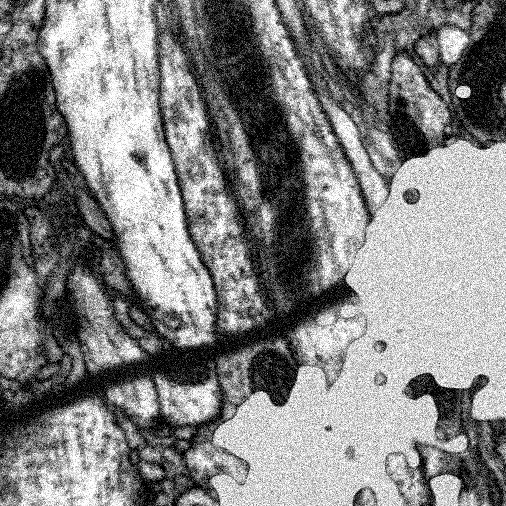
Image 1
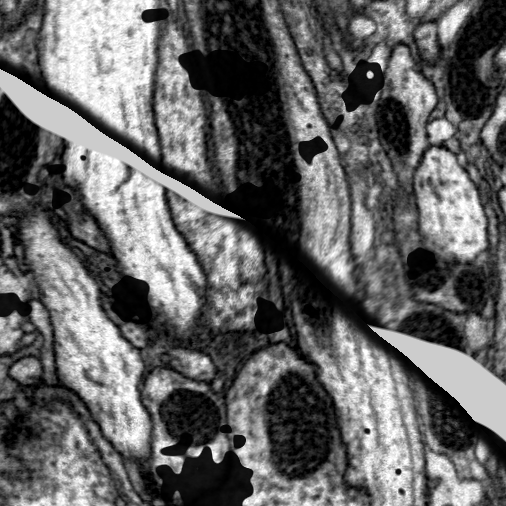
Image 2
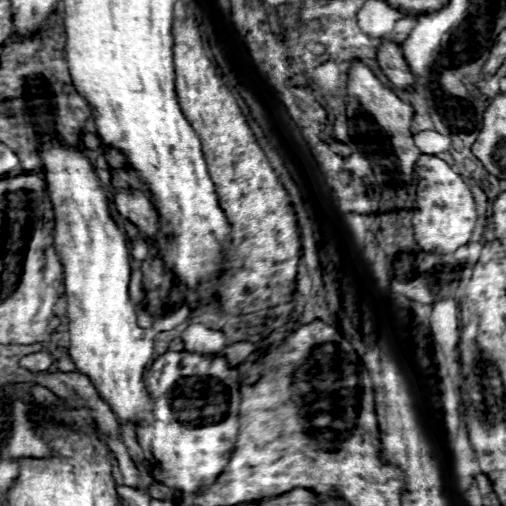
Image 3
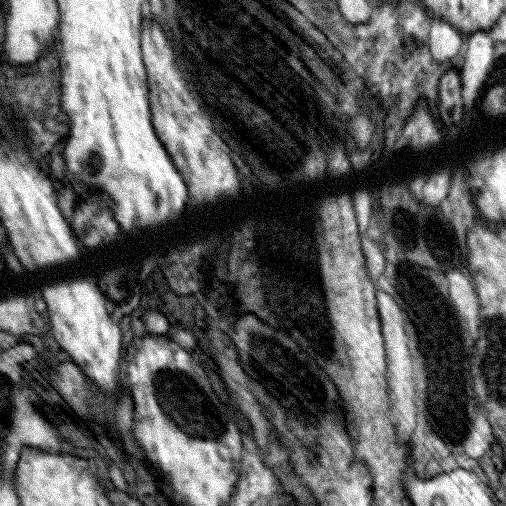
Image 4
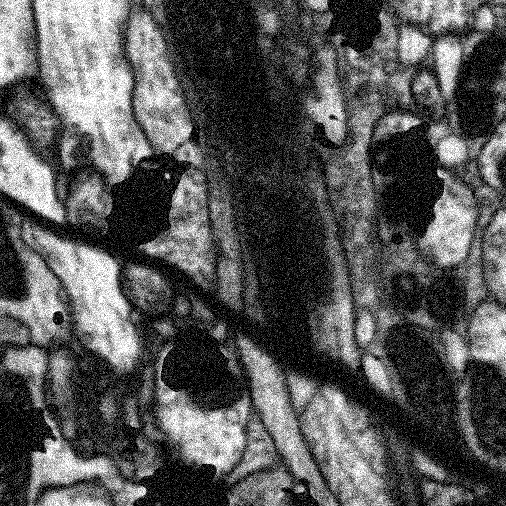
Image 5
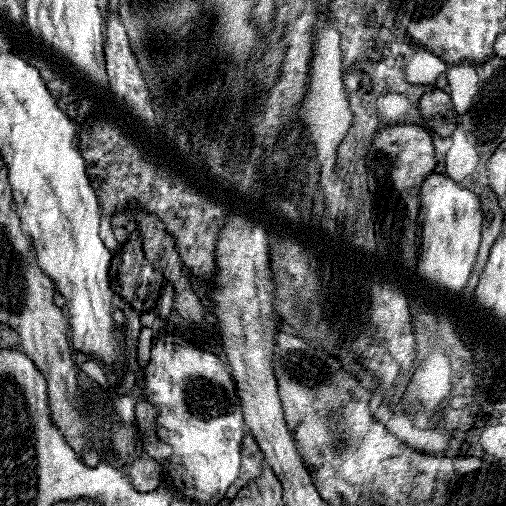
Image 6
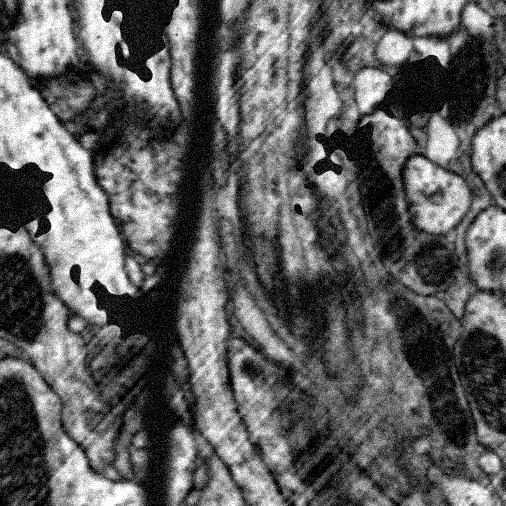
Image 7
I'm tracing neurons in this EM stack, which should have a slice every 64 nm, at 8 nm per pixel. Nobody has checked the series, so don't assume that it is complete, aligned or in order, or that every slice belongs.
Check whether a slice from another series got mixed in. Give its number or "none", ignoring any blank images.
none

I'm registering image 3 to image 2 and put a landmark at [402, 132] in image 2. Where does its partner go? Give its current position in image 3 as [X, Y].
[383, 140]

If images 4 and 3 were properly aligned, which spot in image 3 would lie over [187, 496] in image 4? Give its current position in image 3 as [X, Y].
[174, 482]

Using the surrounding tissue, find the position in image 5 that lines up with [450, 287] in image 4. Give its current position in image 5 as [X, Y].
[444, 346]

